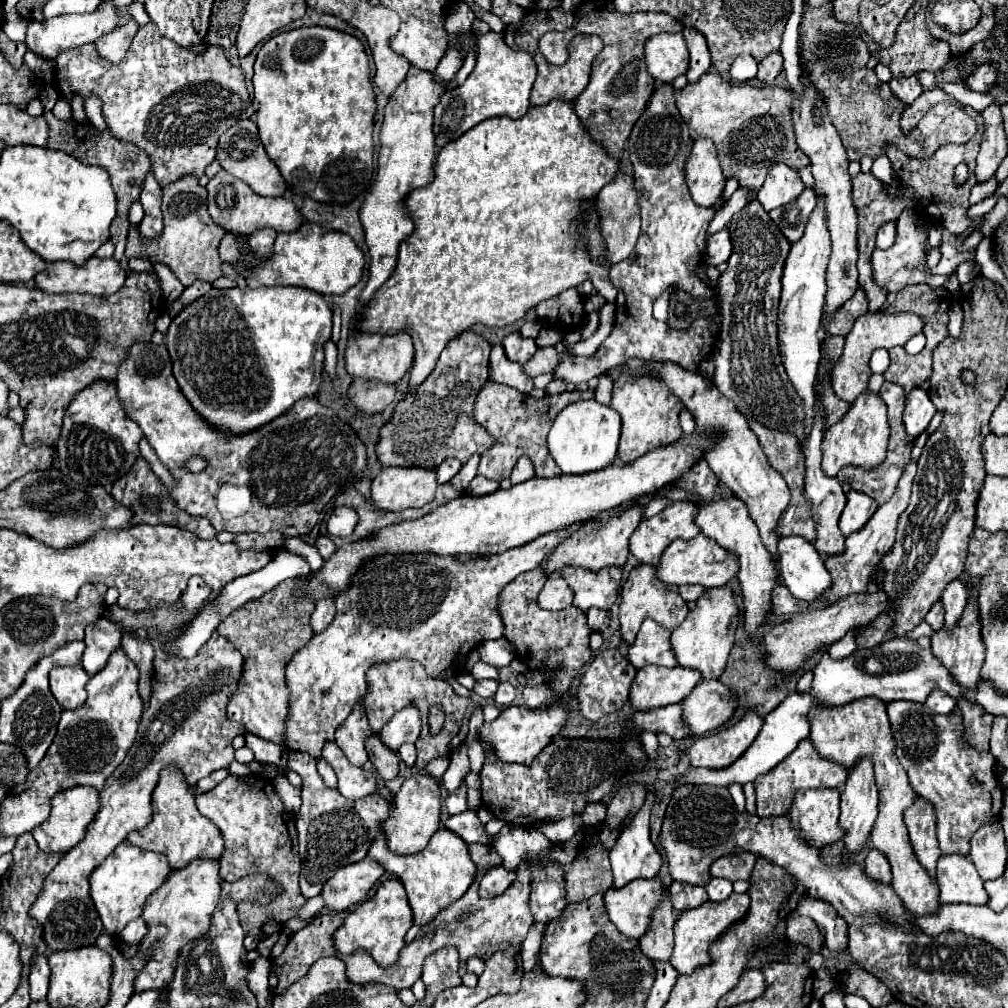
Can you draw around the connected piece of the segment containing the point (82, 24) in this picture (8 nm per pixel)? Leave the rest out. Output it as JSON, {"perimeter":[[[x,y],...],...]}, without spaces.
{"perimeter":[[[106,1],[98,11],[94,13],[84,13],[84,15],[62,15],[62,17],[52,17],[44,23],[38,21],[30,21],[28,23],[28,31],[26,31],[26,47],[34,53],[38,53],[38,57],[46,59],[46,61],[56,61],[58,53],[72,49],[72,47],[80,47],[84,43],[92,43],[96,41],[102,33],[108,33],[112,29],[118,27],[118,11],[112,5],[112,1]]]}

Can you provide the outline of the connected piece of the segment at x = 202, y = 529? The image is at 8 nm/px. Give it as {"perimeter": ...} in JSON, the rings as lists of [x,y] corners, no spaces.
{"perimeter":[[[140,457],[136,463],[134,463],[134,467],[124,475],[124,477],[120,477],[116,483],[114,483],[114,489],[112,489],[112,497],[118,501],[118,503],[122,503],[122,505],[126,505],[126,507],[130,507],[132,511],[134,511],[134,521],[136,523],[148,523],[148,525],[160,525],[160,523],[168,523],[168,525],[176,525],[176,527],[180,527],[180,529],[186,529],[186,531],[192,531],[192,533],[196,533],[198,537],[202,537],[202,539],[214,539],[216,537],[216,529],[206,521],[206,519],[202,519],[202,517],[192,517],[192,515],[188,515],[188,513],[184,513],[184,511],[180,511],[178,507],[176,507],[176,503],[172,501],[172,497],[170,497],[170,493],[168,493],[168,489],[162,485],[162,481],[150,471],[150,465]]]}

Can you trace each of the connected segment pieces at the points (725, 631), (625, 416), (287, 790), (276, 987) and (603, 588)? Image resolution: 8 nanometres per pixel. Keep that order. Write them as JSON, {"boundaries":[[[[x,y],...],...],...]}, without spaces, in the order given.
{"boundaries":[[[[730,587],[706,589],[702,597],[698,597],[696,607],[682,621],[682,625],[672,631],[670,639],[678,665],[698,669],[704,679],[718,679],[726,667],[728,653],[734,645],[738,617],[740,617],[740,609],[734,601],[734,593]]],[[[622,375],[614,383],[614,395],[610,407],[616,409],[622,417],[622,435],[618,445],[618,459],[622,463],[632,463],[644,453],[662,445],[670,445],[672,441],[678,441],[678,437],[682,437],[678,415],[684,409],[684,405],[678,401],[678,397],[670,393],[668,385],[660,377]]],[[[278,777],[274,781],[274,787],[278,791],[278,795],[282,797],[286,809],[292,813],[292,811],[298,811],[300,805],[302,805],[302,797],[300,797],[300,787],[294,787],[288,783],[286,777]]],[[[318,915],[318,919],[308,925],[306,929],[298,931],[288,947],[284,949],[284,953],[276,959],[272,959],[272,973],[270,973],[270,993],[284,993],[290,985],[294,985],[294,981],[302,979],[310,965],[314,965],[314,961],[318,961],[320,957],[330,957],[330,955],[338,955],[338,951],[334,949],[334,933],[338,931],[338,927],[342,925],[344,921],[338,917],[338,915]]],[[[564,567],[560,575],[574,589],[574,605],[582,611],[588,611],[590,607],[610,609],[618,599],[622,581],[620,567],[604,567],[600,571]]]]}

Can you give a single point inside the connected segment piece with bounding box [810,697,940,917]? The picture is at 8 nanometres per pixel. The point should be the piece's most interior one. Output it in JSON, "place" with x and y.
{"place":[860,728]}

